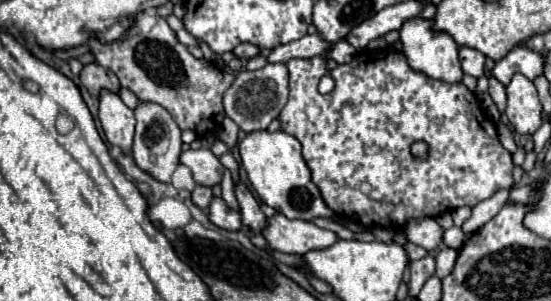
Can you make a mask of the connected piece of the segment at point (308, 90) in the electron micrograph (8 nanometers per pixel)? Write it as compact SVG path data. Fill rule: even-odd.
M384 49L384 51L360 51L356 53L356 57L346 63L346 65L338 65L334 71L326 69L326 59L324 57L312 57L312 59L292 59L286 63L288 73L290 73L290 99L284 105L282 113L280 113L280 123L282 123L282 131L294 135L300 143L302 143L302 155L306 165L312 171L312 181L316 183L316 187L322 193L324 203L328 205L328 209L332 209L338 217L342 219L350 219L356 221L362 227L372 227L372 225L384 225L390 229L402 229L408 221L412 219L420 219L420 217L438 217L440 213L446 211L454 211L458 207L474 207L476 203L490 199L496 191L500 189L510 189L512 187L512 155L502 147L500 139L498 139L498 129L496 123L482 111L478 99L474 93L470 93L462 83L460 85L450 85L444 81L432 81L430 77L424 77L424 73L416 73L408 67L408 61L404 57L402 51L394 51L394 49ZM324 75L332 75L336 87L332 93L328 95L320 95L318 93L318 81ZM416 141L424 141L428 145L428 155L426 157L414 157L410 147Z

